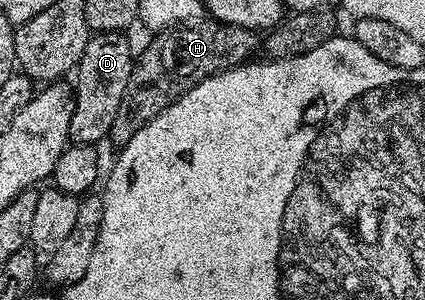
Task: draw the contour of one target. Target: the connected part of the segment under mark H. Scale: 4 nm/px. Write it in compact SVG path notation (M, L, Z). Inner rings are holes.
M185 18L180 22L168 25L145 49L140 49L136 57L131 78L127 82L127 90L123 94L123 102L119 102L119 114L115 114L115 122L111 122L108 134L110 141L114 140L117 146L124 146L135 138L135 134L147 122L151 122L167 106L171 106L187 90L194 88L207 77L224 72L227 68L237 68L246 63L253 51L258 51L259 36L251 28L231 26L212 18Z

